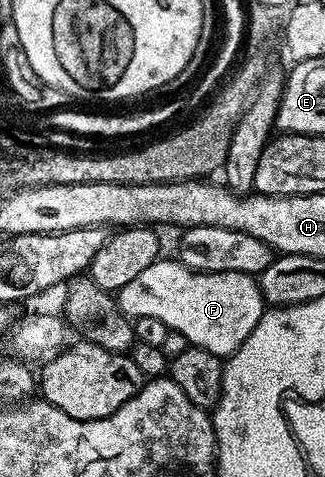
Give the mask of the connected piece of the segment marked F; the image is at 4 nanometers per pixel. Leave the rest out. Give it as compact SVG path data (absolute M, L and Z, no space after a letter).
M159 259L116 293L118 308L133 319L160 319L172 332L179 332L196 349L220 358L233 355L252 335L264 312L262 288L255 274L240 271L197 273L177 259Z

